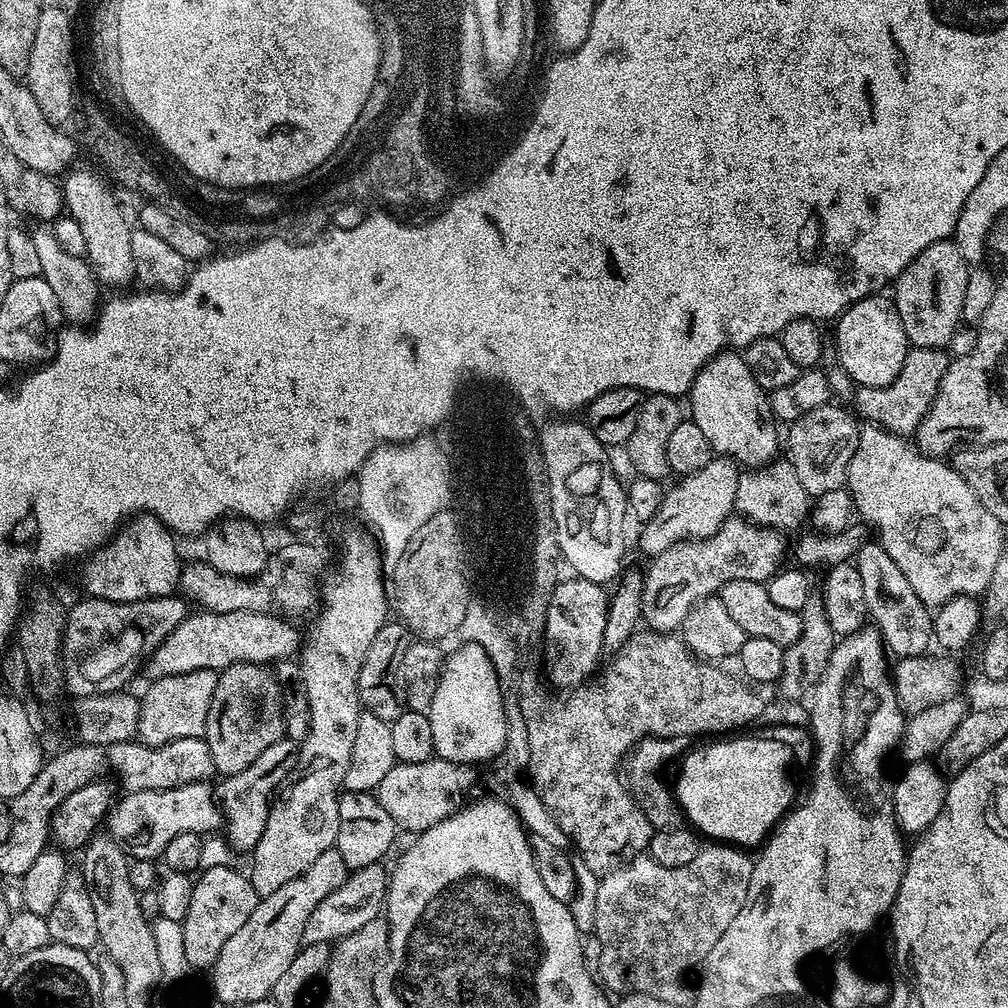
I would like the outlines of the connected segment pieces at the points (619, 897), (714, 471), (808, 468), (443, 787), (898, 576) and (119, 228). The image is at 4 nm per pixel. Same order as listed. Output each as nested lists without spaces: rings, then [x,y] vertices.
[[[736,846],[712,847],[716,848],[701,847],[698,858],[694,858],[694,862],[689,862],[688,865],[678,866],[677,868],[658,866],[658,862],[654,862],[651,856],[640,854],[629,860],[627,864],[611,869],[599,881],[597,886],[597,905],[594,913],[594,938],[600,943],[600,976],[598,972],[598,980],[609,993],[627,994],[637,992],[638,994],[646,994],[650,998],[658,998],[662,1002],[669,1004],[669,1006],[676,1006],[679,1000],[687,998],[688,992],[684,989],[683,984],[684,975],[695,964],[696,967],[703,965],[706,954],[710,954],[710,950],[714,950],[718,938],[722,938],[722,934],[726,934],[726,929],[729,928],[730,922],[734,922],[734,918],[738,918],[738,910],[742,910],[742,906],[746,902],[746,894],[750,890],[750,882],[752,881],[752,865],[754,860],[751,855],[748,857],[744,853],[747,851],[741,850]]]
[[[714,456],[703,468],[683,477],[677,488],[668,488],[662,498],[662,506],[654,518],[643,525],[640,532],[640,548],[648,558],[670,550],[670,546],[684,540],[703,540],[716,533],[735,511],[739,467],[728,457]]]
[[[836,402],[823,404],[818,406],[818,410],[810,410],[810,414],[802,414],[802,418],[793,420],[787,425],[786,458],[794,466],[794,474],[798,474],[802,490],[806,490],[812,498],[845,487],[850,458],[854,458],[854,450],[860,441],[857,421],[855,419],[852,421],[839,406],[841,407]]]
[[[433,758],[421,764],[396,765],[374,789],[376,800],[390,814],[401,833],[419,834],[434,826],[439,820],[452,815],[457,807],[456,795],[472,784],[473,769],[466,764],[454,764],[451,760]]]
[[[868,540],[861,544],[854,563],[861,575],[863,597],[866,598],[869,617],[879,630],[885,645],[898,658],[925,655],[933,643],[935,623],[931,609],[915,594],[902,570],[878,542]]]
[[[73,167],[63,177],[65,180],[62,180],[64,208],[82,229],[82,235],[86,238],[86,259],[97,281],[101,285],[109,284],[110,287],[116,288],[112,290],[123,289],[120,288],[123,284],[133,283],[136,280],[134,258],[130,251],[130,234],[133,225],[128,224],[115,194],[108,189],[109,181],[95,167],[94,169],[75,168]]]

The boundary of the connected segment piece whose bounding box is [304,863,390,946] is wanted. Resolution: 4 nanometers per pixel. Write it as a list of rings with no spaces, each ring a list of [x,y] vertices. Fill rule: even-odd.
[[[383,863],[371,864],[365,868],[357,868],[310,914],[310,922],[304,927],[304,944],[331,945],[344,936],[354,934],[354,930],[362,930],[366,922],[377,919],[381,915],[388,895],[389,873],[384,872]]]

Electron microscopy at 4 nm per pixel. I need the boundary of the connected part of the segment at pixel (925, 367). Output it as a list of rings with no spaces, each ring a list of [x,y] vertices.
[[[909,347],[906,362],[902,362],[902,370],[890,386],[857,387],[854,392],[854,405],[860,414],[859,419],[869,425],[892,432],[895,436],[908,438],[915,433],[916,428],[926,418],[930,406],[940,389],[942,378],[950,363],[949,353],[943,348],[913,348]]]

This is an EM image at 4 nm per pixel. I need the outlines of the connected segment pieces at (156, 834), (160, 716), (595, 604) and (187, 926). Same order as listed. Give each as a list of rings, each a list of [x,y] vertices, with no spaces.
[[[211,783],[187,784],[166,790],[125,791],[113,803],[106,817],[106,832],[124,845],[129,857],[155,861],[163,857],[166,846],[183,832],[209,834],[222,824],[222,808],[212,797]]]
[[[194,670],[178,673],[177,676],[163,676],[147,686],[148,693],[140,700],[140,721],[138,736],[150,745],[169,744],[182,738],[203,737],[206,714],[214,698],[217,673],[213,670]]]
[[[570,576],[570,579],[561,579],[555,586],[547,610],[547,624],[545,632],[545,644],[549,649],[548,660],[550,662],[550,678],[554,685],[566,689],[566,692],[581,687],[585,680],[594,670],[596,662],[603,653],[603,631],[606,626],[609,593],[607,589],[589,579]]]
[[[224,864],[207,868],[195,877],[190,908],[183,920],[183,945],[191,967],[196,970],[211,969],[218,954],[222,954],[222,946],[226,946],[226,942],[246,923],[246,918],[254,914],[258,899],[251,879],[245,873],[243,876]]]

